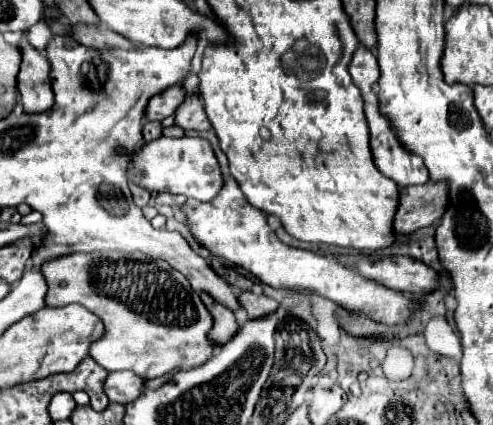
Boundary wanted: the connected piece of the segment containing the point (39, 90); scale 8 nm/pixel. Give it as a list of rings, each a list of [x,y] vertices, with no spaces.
[[[23,39],[19,43],[23,51],[23,63],[19,71],[19,93],[25,113],[43,113],[53,107],[53,89],[49,77],[49,61],[39,55],[35,47]]]

